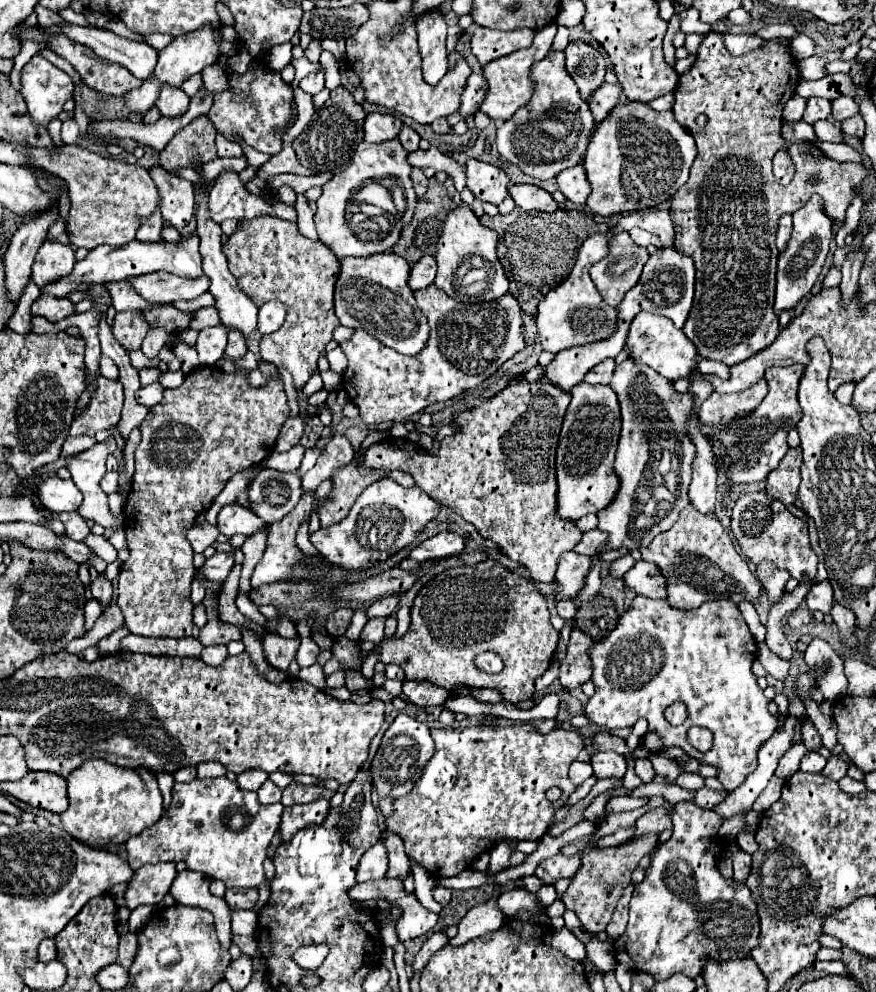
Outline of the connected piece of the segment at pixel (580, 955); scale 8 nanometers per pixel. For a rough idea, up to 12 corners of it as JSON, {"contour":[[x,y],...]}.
{"contour":[[566,927],[552,931],[552,947],[578,962],[584,945]]}

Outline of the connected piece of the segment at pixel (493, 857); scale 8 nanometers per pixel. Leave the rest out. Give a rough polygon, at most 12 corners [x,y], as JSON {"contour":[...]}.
{"contour":[[500,841],[490,851],[490,873],[510,867],[512,841]]}

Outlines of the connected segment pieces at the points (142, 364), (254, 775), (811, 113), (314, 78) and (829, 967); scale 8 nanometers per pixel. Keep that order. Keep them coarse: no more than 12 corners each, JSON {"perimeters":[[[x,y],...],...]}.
{"perimeters":[[[141,350],[129,351],[132,366],[138,371],[157,367],[157,357],[147,358]],[[250,769],[240,773],[236,783],[246,791],[258,791],[266,771]],[[808,99],[802,121],[814,125],[830,117],[828,99]],[[310,73],[300,81],[308,95],[316,95],[324,89],[324,73]],[[816,961],[818,971],[830,975],[846,973],[842,961]]]}

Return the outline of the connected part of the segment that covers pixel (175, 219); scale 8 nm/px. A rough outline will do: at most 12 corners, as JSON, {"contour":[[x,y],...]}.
{"contour":[[162,167],[150,175],[162,197],[162,217],[178,231],[194,215],[192,183]]}

